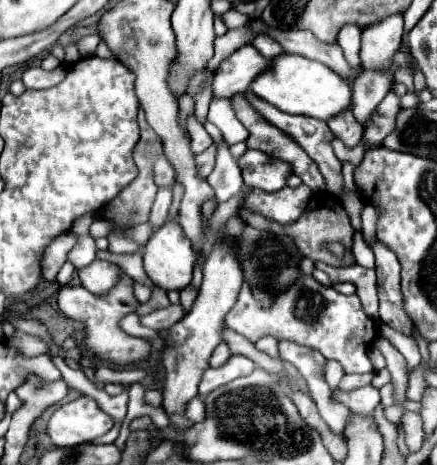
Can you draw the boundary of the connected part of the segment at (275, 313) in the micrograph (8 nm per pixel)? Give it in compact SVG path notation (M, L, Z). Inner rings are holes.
M301 274L287 292L279 292L269 306L261 306L251 292L251 286L243 282L237 304L225 318L227 328L243 334L247 340L257 342L261 336L275 336L277 340L291 340L301 346L315 348L329 360L337 360L345 374L373 372L367 350L377 336L375 322L363 312L359 296L345 296L331 286L319 284L313 276Z

